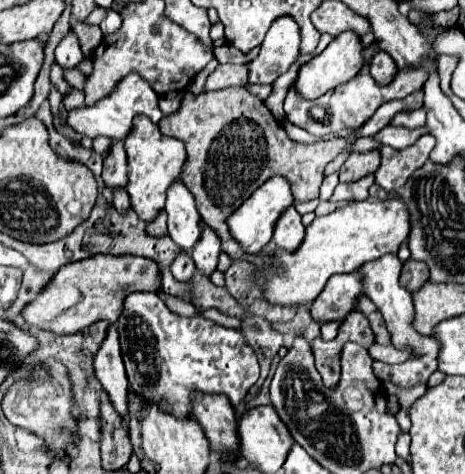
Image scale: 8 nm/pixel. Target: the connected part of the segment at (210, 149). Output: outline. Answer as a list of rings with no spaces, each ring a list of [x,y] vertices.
[[[244,86],[202,92],[198,96],[186,90],[180,108],[164,116],[158,126],[162,134],[178,138],[186,146],[188,158],[182,168],[182,180],[194,194],[202,220],[222,236],[222,250],[228,252],[230,258],[246,258],[248,262],[260,260],[240,250],[228,232],[226,218],[272,176],[284,176],[290,182],[294,202],[318,198],[326,164],[348,146],[344,138],[316,144],[292,142],[264,102]]]

